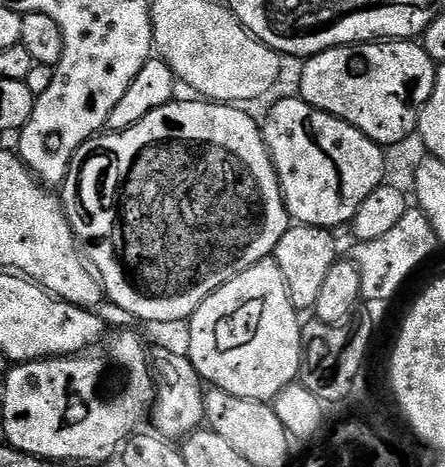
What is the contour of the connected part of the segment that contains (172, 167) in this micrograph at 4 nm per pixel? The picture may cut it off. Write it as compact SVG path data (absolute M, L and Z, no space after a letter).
M175 99L170 104L164 107L156 107L156 111L152 111L148 115L144 115L144 119L140 119L132 127L127 129L119 129L117 131L106 131L97 137L91 137L90 140L84 142L79 149L74 152L74 158L70 164L70 170L66 176L66 180L60 189L60 200L62 202L62 208L66 211L66 218L68 223L72 227L74 236L78 238L78 244L89 264L92 266L98 278L102 280L102 287L105 296L108 301L111 301L118 309L123 309L126 313L131 313L134 317L139 317L142 321L155 321L158 325L170 325L173 321L185 322L190 318L195 311L200 307L200 303L204 303L204 299L208 299L208 295L212 295L220 288L224 283L228 283L236 275L240 275L244 271L248 271L248 267L252 267L257 261L265 261L271 256L276 247L276 243L280 243L280 239L284 235L284 231L288 231L292 224L292 218L290 213L286 210L286 204L282 201L282 188L278 182L278 176L274 170L274 164L270 158L270 152L266 146L266 140L262 138L262 130L259 122L254 122L248 114L245 113L245 108L235 107L230 103L215 103L205 99L193 99L194 101L181 101L181 99Z

